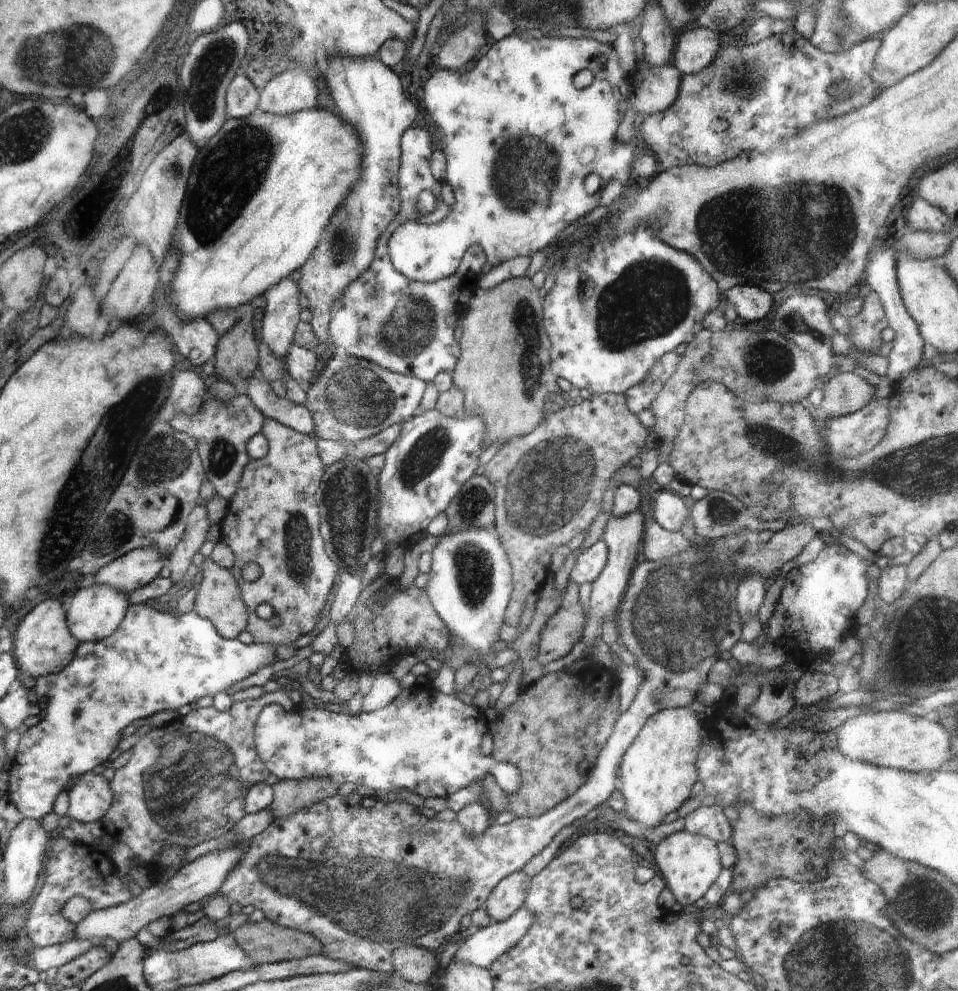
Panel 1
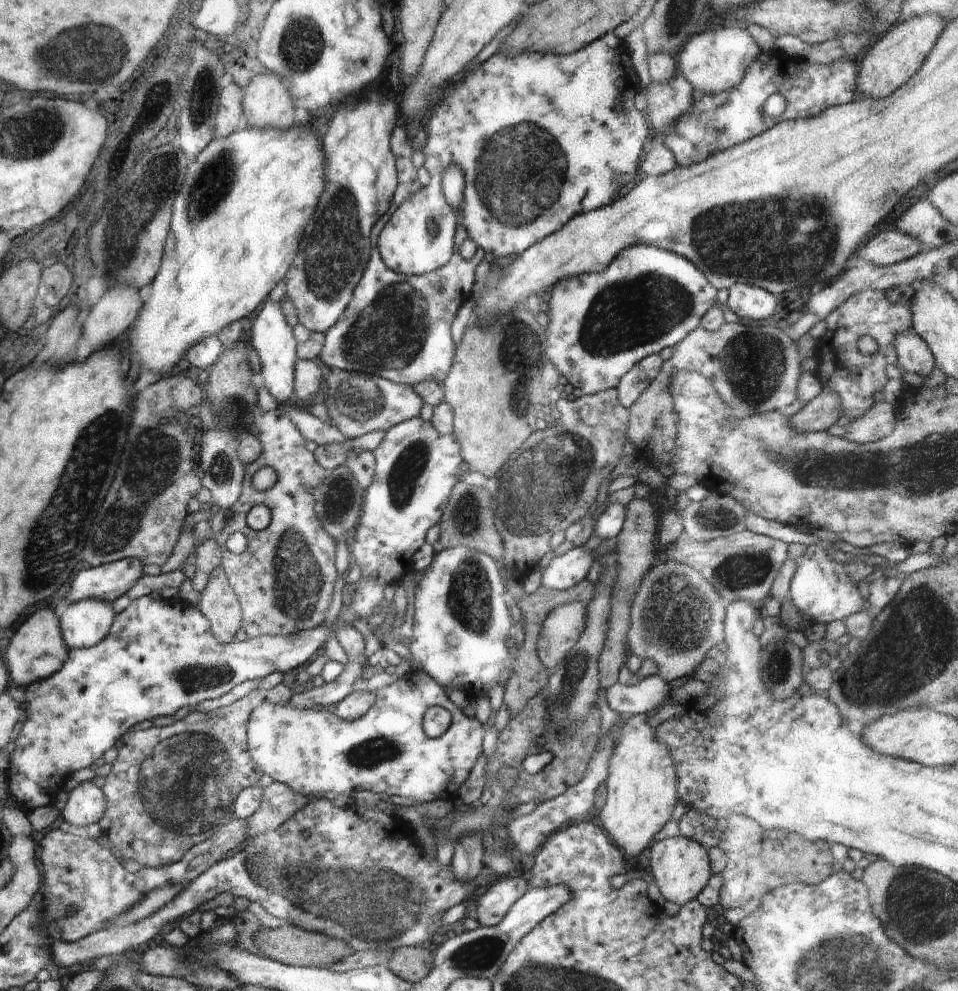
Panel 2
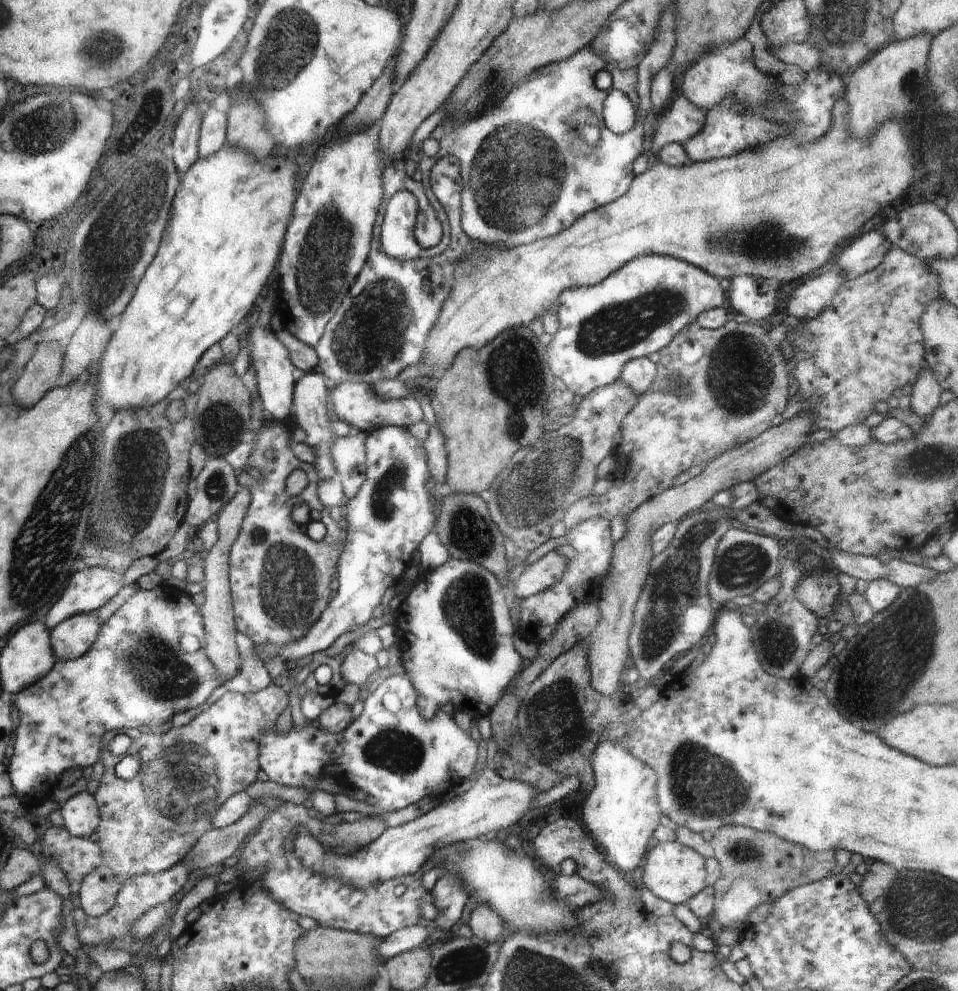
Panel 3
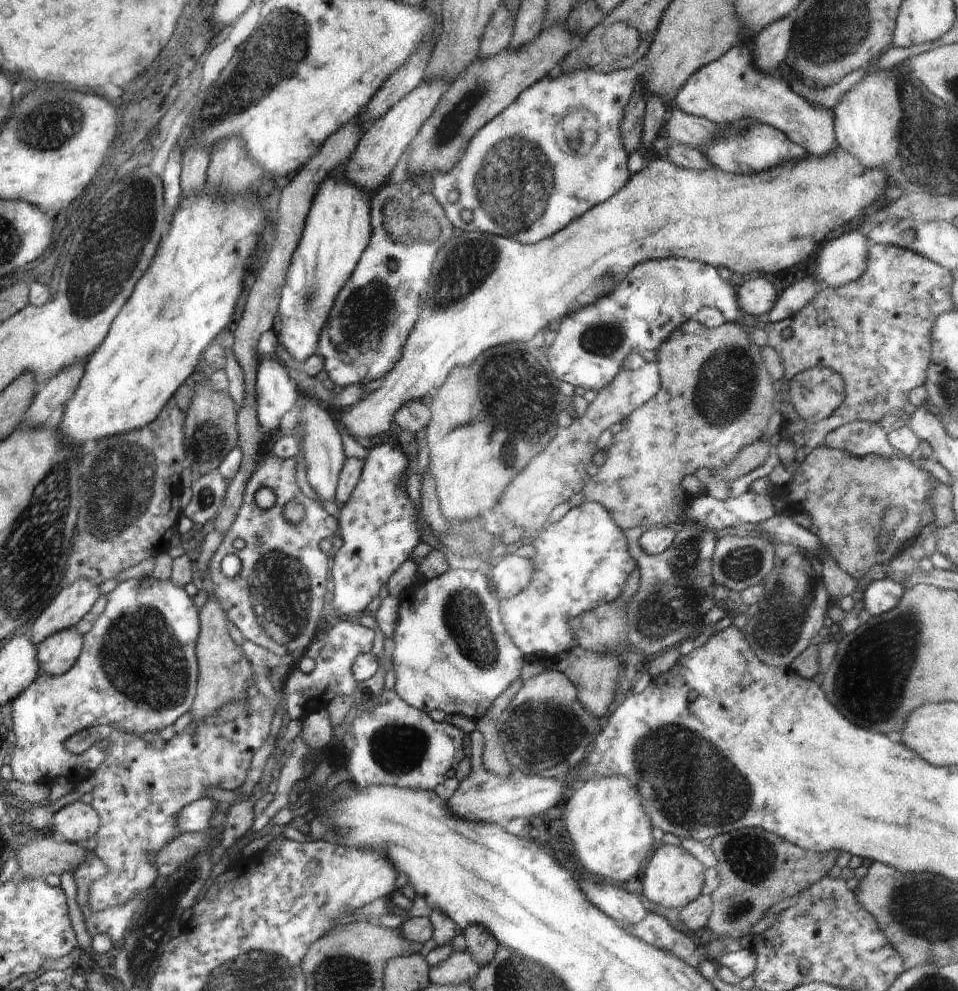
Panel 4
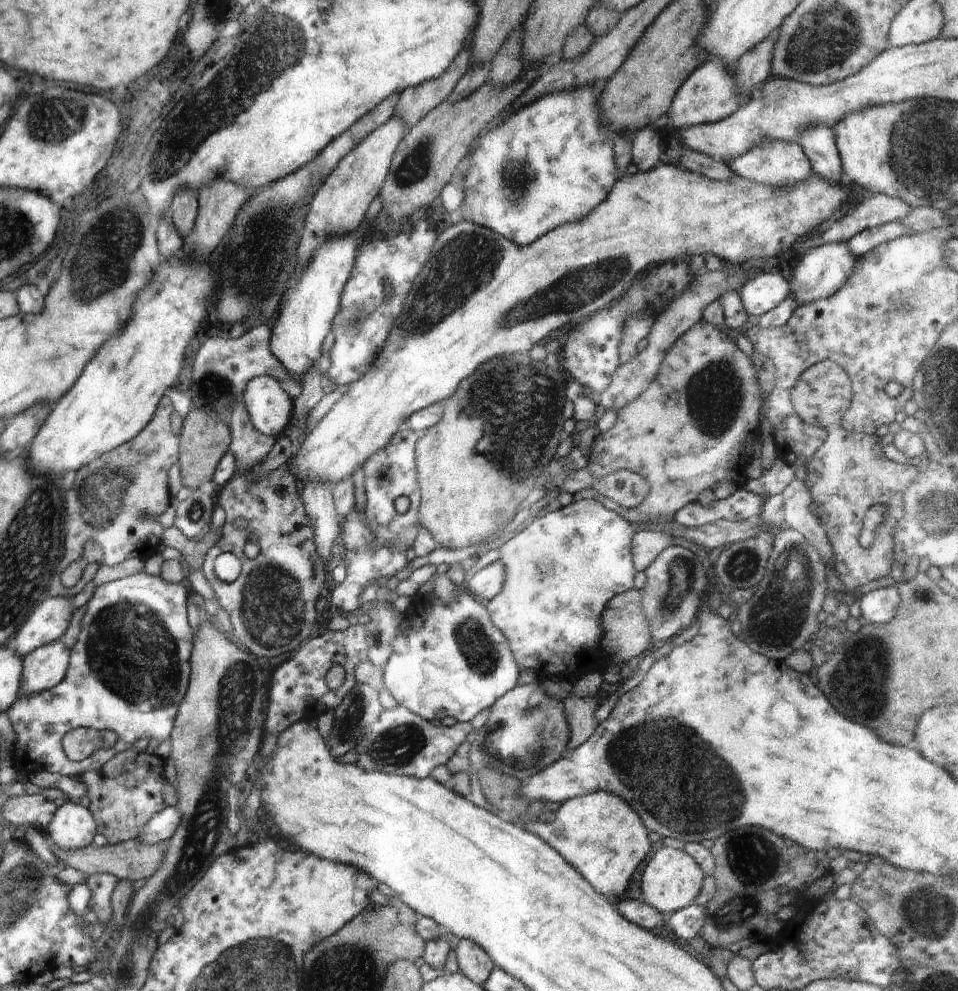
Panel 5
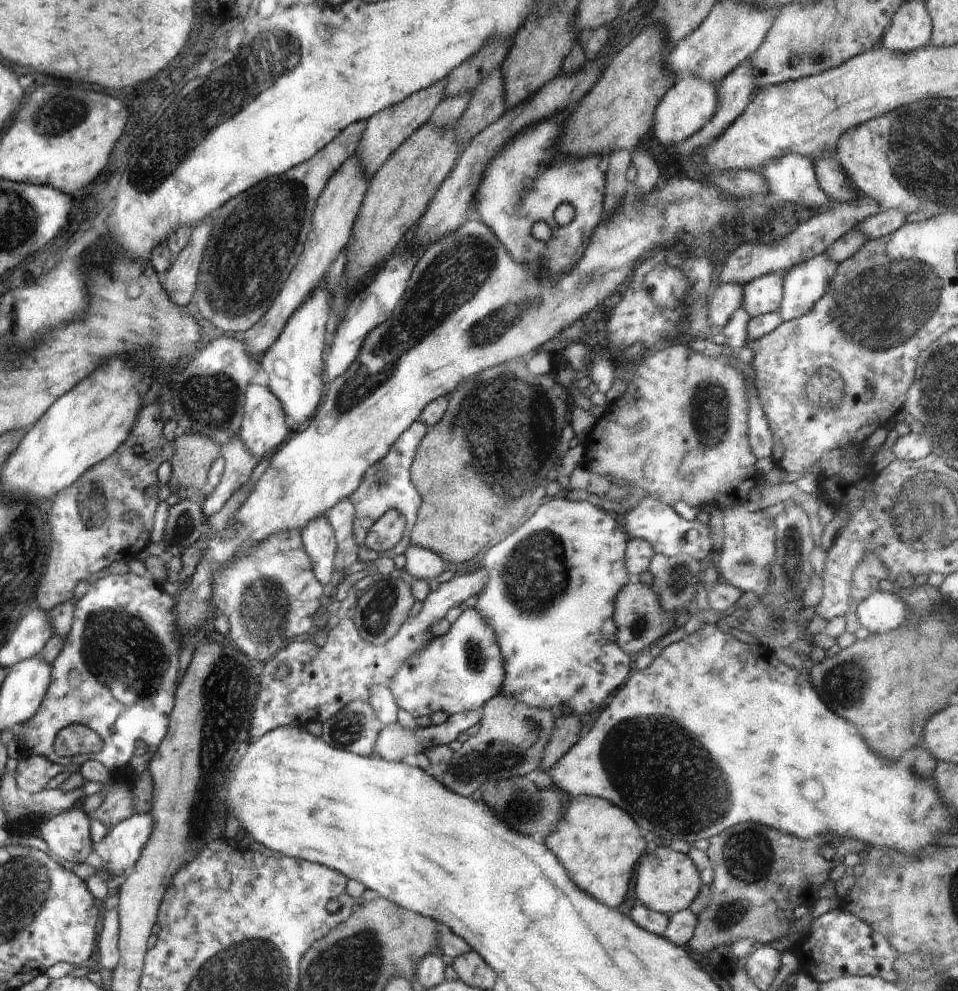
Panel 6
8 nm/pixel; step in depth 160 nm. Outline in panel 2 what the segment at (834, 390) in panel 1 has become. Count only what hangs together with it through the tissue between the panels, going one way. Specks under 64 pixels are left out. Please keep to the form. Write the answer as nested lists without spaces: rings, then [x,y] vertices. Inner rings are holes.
[[[822,389],[804,408],[790,417],[790,425],[798,432],[827,431],[841,417],[841,400],[833,390]]]

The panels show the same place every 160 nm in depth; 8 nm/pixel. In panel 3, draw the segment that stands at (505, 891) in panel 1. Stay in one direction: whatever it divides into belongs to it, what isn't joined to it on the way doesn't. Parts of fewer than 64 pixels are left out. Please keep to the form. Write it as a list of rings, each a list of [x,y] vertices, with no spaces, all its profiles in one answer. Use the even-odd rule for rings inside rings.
[[[476,906],[468,920],[473,936],[478,937],[482,942],[496,942],[504,936],[505,920],[496,910],[490,906]]]

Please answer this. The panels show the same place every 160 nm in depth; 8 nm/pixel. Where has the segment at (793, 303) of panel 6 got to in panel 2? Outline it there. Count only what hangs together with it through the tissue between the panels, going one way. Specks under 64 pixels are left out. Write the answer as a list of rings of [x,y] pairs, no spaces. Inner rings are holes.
[[[898,230],[880,231],[858,250],[857,259],[864,258],[877,265],[888,266],[916,256],[921,244]]]

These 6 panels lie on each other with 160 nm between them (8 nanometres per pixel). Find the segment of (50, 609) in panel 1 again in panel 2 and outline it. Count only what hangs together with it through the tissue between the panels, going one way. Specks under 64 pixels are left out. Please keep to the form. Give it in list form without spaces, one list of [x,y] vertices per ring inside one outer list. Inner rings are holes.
[[[50,608],[38,609],[15,631],[4,656],[11,670],[14,686],[31,685],[58,673],[70,656],[70,648],[64,642],[59,617]]]

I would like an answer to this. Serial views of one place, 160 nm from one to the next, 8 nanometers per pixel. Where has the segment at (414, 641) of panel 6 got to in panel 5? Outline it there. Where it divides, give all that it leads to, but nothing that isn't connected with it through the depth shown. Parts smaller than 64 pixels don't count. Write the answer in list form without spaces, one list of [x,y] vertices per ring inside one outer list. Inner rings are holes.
[[[496,560],[486,567],[470,575],[470,578],[462,586],[466,587],[469,592],[478,596],[478,599],[486,598],[483,600],[487,602],[492,600],[504,586],[504,563]],[[482,596],[482,598],[480,598]],[[350,625],[344,631],[328,629],[322,635],[314,633],[306,638],[298,652],[272,672],[266,722],[262,726],[265,728],[264,735],[281,733],[295,722],[311,720],[322,712],[335,709],[342,702],[344,695],[356,686],[355,668],[365,660],[369,658],[364,625]],[[335,664],[342,665],[346,674],[343,684],[333,691],[326,686],[325,676]]]

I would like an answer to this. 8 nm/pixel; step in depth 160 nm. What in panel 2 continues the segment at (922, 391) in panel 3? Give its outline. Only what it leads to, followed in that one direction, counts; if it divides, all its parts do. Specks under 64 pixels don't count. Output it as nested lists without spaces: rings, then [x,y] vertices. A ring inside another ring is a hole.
[[[912,328],[896,335],[893,342],[898,361],[895,363],[902,373],[914,372],[924,377],[935,367],[935,358],[927,342]]]

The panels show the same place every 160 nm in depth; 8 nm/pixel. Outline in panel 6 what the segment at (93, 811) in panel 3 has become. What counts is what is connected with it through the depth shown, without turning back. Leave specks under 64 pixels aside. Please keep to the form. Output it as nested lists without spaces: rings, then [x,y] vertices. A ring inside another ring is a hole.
[[[76,807],[45,818],[40,825],[40,836],[53,856],[60,856],[70,862],[86,863],[94,852],[91,819]]]

